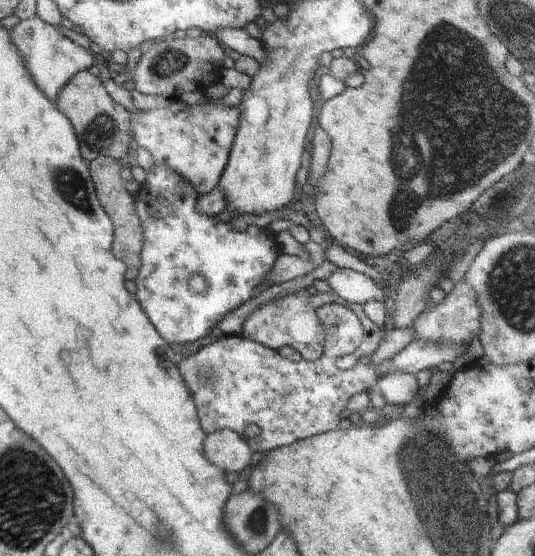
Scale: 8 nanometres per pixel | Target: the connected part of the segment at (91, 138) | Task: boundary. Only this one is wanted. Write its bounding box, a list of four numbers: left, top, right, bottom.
[54,69,134,163]

